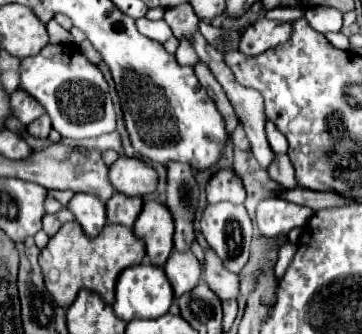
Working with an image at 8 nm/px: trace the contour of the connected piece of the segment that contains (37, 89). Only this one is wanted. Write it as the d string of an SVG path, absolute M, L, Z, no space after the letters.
M48 44L38 54L28 56L20 62L20 88L34 96L52 120L52 128L58 130L64 138L94 138L116 128L114 104L108 94L108 84L102 72L90 64L76 46L68 44Z

